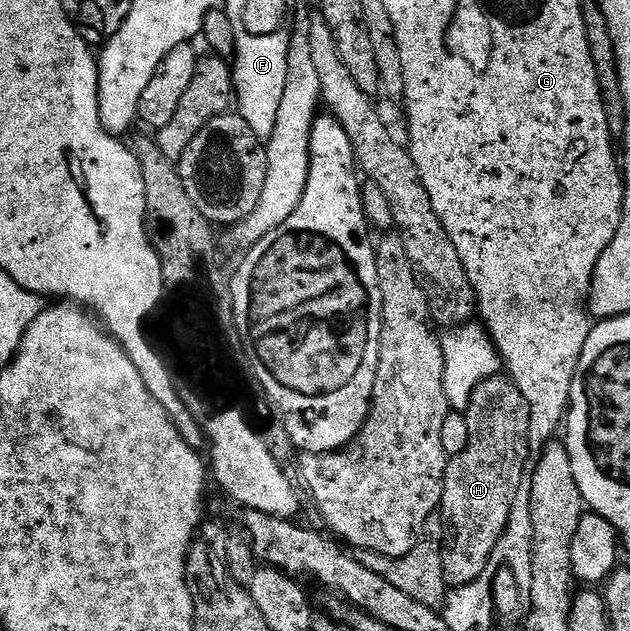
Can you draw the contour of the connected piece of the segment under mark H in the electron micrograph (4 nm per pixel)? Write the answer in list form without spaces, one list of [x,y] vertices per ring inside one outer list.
[[[496,375],[479,382],[473,391],[469,407],[465,410],[468,421],[469,441],[465,451],[452,456],[447,462],[447,474],[443,480],[443,503],[441,517],[447,524],[443,533],[441,548],[443,551],[443,570],[448,586],[458,587],[473,583],[488,572],[487,565],[492,564],[491,556],[509,523],[509,515],[513,507],[513,499],[517,499],[519,490],[525,485],[525,470],[529,446],[529,407],[525,403],[525,395],[517,391],[514,380],[510,376]]]

